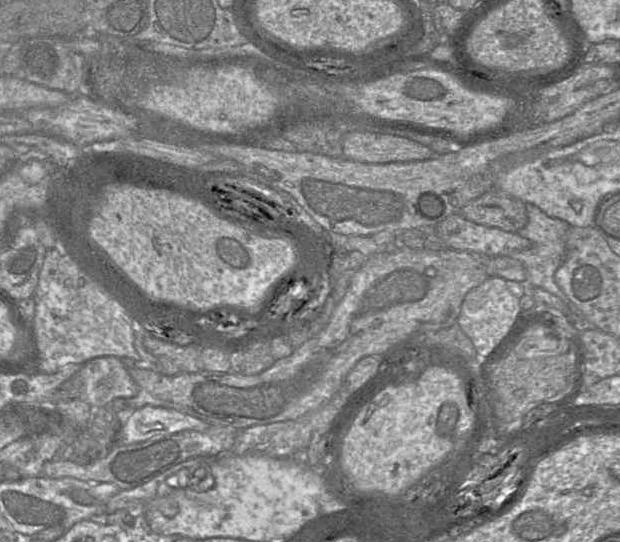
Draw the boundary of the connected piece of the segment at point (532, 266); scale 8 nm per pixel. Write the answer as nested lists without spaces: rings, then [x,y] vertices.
[[[525,203],[525,207],[528,222],[517,233],[523,238],[528,239],[531,242],[531,247],[507,255],[521,262],[527,272],[527,283],[529,286],[526,286],[525,294],[532,296],[532,288],[540,287],[559,297],[574,314],[583,316],[579,308],[567,297],[554,280],[556,270],[565,260],[566,234],[570,226],[560,219],[549,217],[533,204]]]

